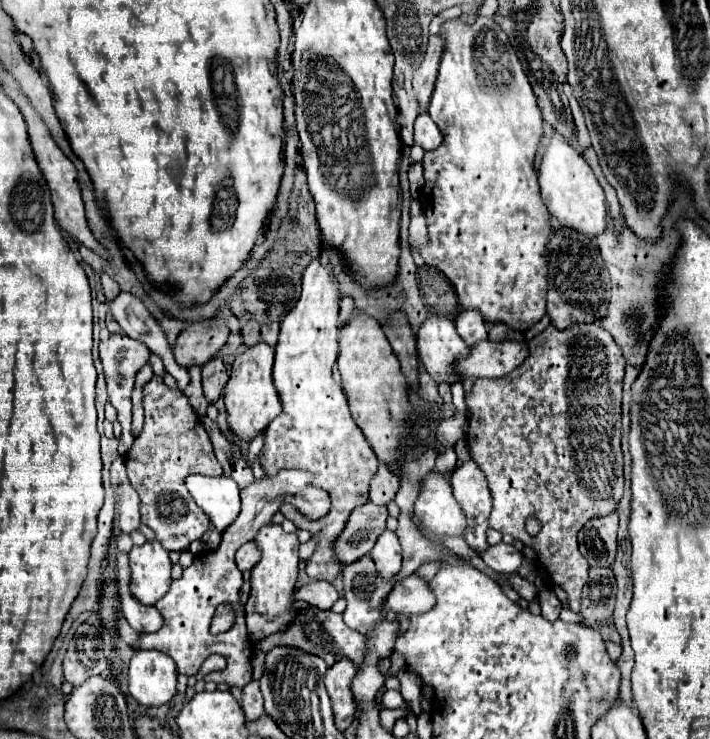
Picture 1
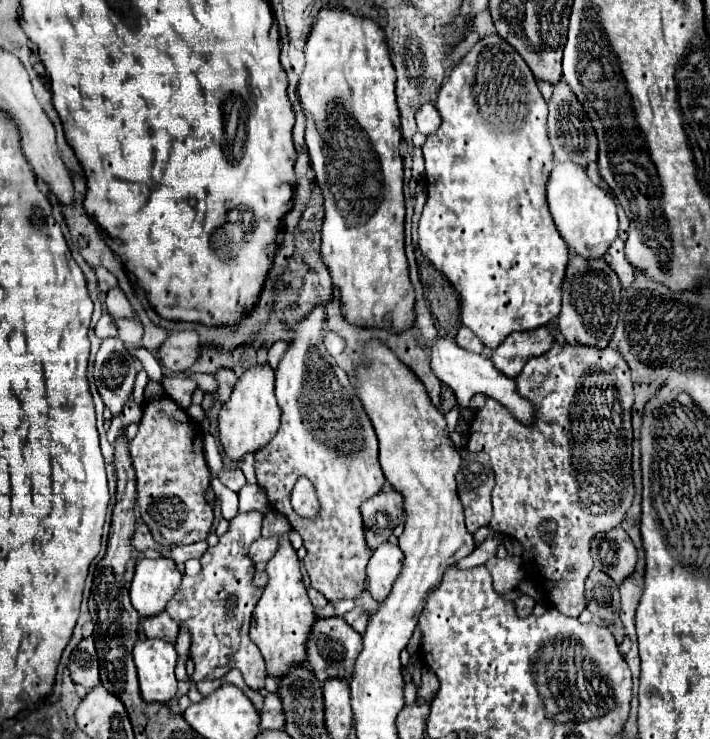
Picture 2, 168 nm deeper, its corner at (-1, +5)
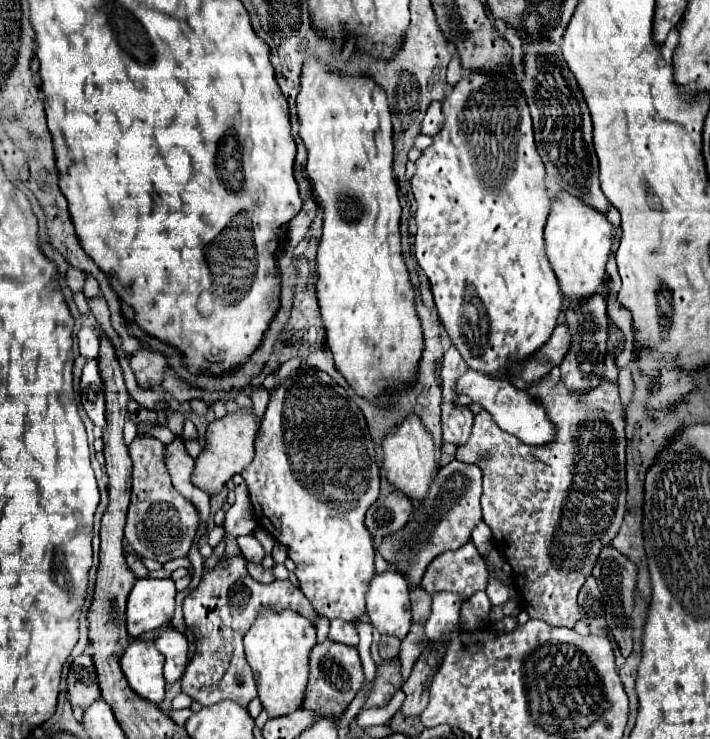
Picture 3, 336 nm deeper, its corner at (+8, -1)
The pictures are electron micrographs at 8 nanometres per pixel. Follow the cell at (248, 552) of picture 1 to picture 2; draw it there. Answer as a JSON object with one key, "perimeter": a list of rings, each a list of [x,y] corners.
{"perimeter":[[[260,536],[250,546],[250,558],[254,562],[266,562],[266,560],[270,560],[270,556],[274,556],[276,550],[278,550],[278,538],[274,538],[274,536],[262,538]]]}

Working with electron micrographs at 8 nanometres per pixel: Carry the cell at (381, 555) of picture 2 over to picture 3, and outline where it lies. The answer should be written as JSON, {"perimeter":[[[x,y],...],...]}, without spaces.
{"perimeter":[[[393,570],[375,572],[365,598],[369,622],[379,634],[391,634],[403,640],[411,628],[409,590],[403,576]]]}

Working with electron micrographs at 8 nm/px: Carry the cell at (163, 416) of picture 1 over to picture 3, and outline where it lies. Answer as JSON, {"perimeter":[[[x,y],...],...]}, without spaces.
{"perimeter":[[[137,436],[129,444],[129,456],[133,460],[133,492],[125,524],[125,540],[141,558],[167,562],[173,558],[185,558],[195,540],[199,516],[195,506],[175,492],[167,466],[165,444],[151,436]]]}

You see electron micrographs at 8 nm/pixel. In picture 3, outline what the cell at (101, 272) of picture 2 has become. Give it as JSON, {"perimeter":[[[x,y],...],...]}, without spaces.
{"perimeter":[[[69,268],[67,270],[67,284],[73,292],[83,292],[85,286],[85,272],[77,270],[77,268]]]}

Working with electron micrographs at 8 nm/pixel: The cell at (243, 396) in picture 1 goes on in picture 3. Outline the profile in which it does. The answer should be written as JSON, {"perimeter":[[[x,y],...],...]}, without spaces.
{"perimeter":[[[235,410],[231,414],[225,414],[223,418],[213,420],[207,426],[205,434],[205,448],[195,460],[195,472],[193,472],[193,484],[205,490],[207,494],[217,494],[229,478],[233,478],[237,472],[241,472],[255,456],[255,438],[259,434],[259,420],[253,410]]]}

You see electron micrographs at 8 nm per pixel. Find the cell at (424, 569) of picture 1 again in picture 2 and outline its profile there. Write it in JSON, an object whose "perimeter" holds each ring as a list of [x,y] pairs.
{"perimeter":[[[492,534],[492,536],[488,536],[470,556],[466,556],[466,558],[462,558],[456,566],[458,568],[474,568],[474,566],[482,566],[482,564],[486,564],[490,558],[494,558],[496,556],[496,550],[498,550],[498,544],[504,540],[504,536],[500,536],[500,534]]]}

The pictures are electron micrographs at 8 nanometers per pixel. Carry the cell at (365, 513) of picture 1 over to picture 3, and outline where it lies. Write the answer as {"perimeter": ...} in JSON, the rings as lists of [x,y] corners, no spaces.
{"perimeter":[[[391,492],[387,496],[379,496],[365,514],[365,526],[373,540],[381,542],[385,536],[401,530],[407,524],[411,510],[413,504],[403,494]]]}

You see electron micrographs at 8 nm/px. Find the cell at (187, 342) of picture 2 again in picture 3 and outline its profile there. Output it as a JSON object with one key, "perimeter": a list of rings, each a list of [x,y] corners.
{"perimeter":[[[137,350],[129,362],[141,388],[159,388],[165,372],[169,370],[167,356],[153,350]]]}

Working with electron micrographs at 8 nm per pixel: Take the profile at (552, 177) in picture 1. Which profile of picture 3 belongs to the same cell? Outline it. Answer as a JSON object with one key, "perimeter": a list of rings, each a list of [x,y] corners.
{"perimeter":[[[557,190],[553,194],[551,212],[545,226],[547,258],[557,274],[563,296],[569,302],[575,302],[577,298],[585,298],[585,294],[595,294],[603,284],[605,262],[613,246],[611,232],[613,232],[611,222],[599,210],[591,208],[589,204],[575,198],[567,190]]]}

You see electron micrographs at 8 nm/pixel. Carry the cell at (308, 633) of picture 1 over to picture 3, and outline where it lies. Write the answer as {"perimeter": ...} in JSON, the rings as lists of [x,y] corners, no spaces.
{"perimeter":[[[327,638],[321,644],[315,644],[309,656],[309,682],[305,690],[305,700],[303,706],[319,712],[319,714],[343,714],[343,710],[349,706],[349,702],[355,698],[359,688],[363,686],[363,670],[361,670],[361,660],[357,654],[357,648],[333,642]]]}

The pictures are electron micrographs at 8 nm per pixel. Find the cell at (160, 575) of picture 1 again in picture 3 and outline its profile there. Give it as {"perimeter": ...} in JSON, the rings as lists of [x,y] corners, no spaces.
{"perimeter":[[[137,578],[127,598],[127,630],[131,638],[171,622],[175,610],[175,582],[171,578]]]}

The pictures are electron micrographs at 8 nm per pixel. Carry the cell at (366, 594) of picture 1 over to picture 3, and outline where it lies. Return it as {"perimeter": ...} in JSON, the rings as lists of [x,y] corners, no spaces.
{"perimeter":[[[341,618],[331,620],[331,630],[329,630],[329,638],[335,642],[343,642],[349,646],[357,646],[359,644],[359,636],[357,630],[353,628],[351,622],[345,622]]]}

